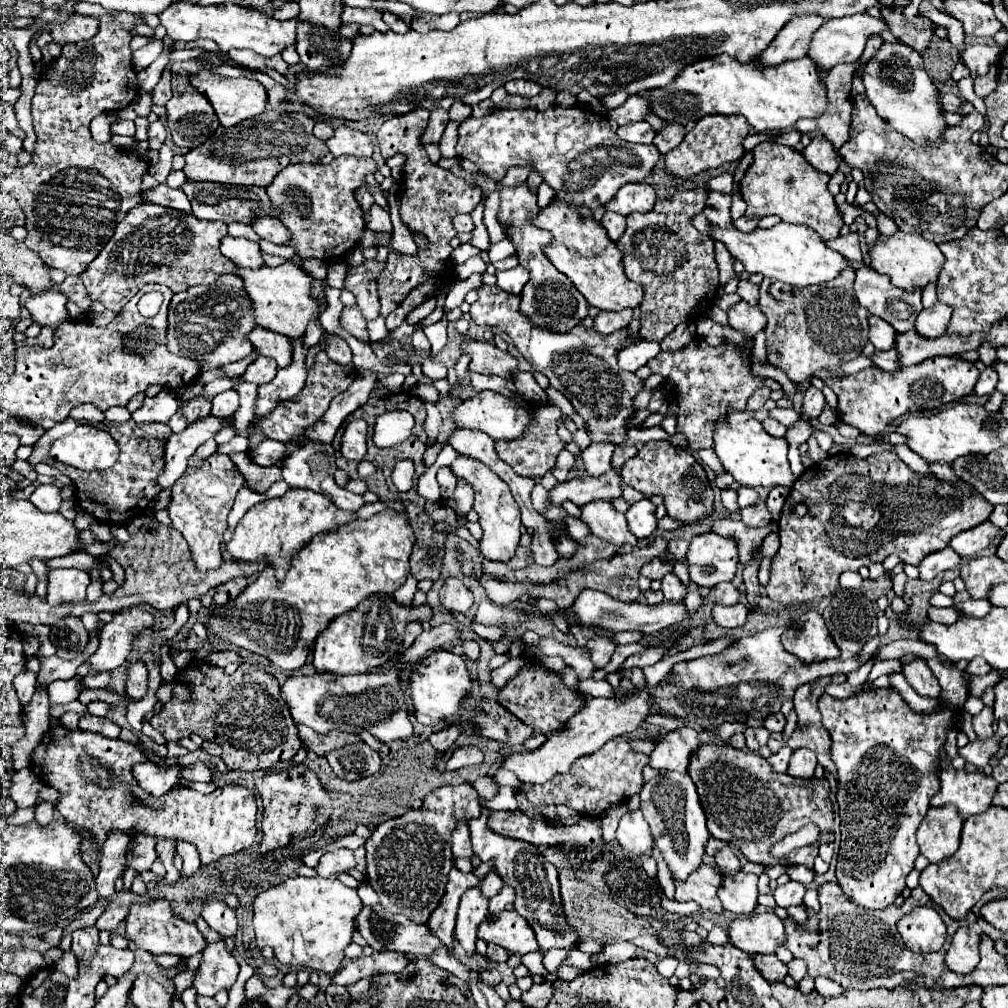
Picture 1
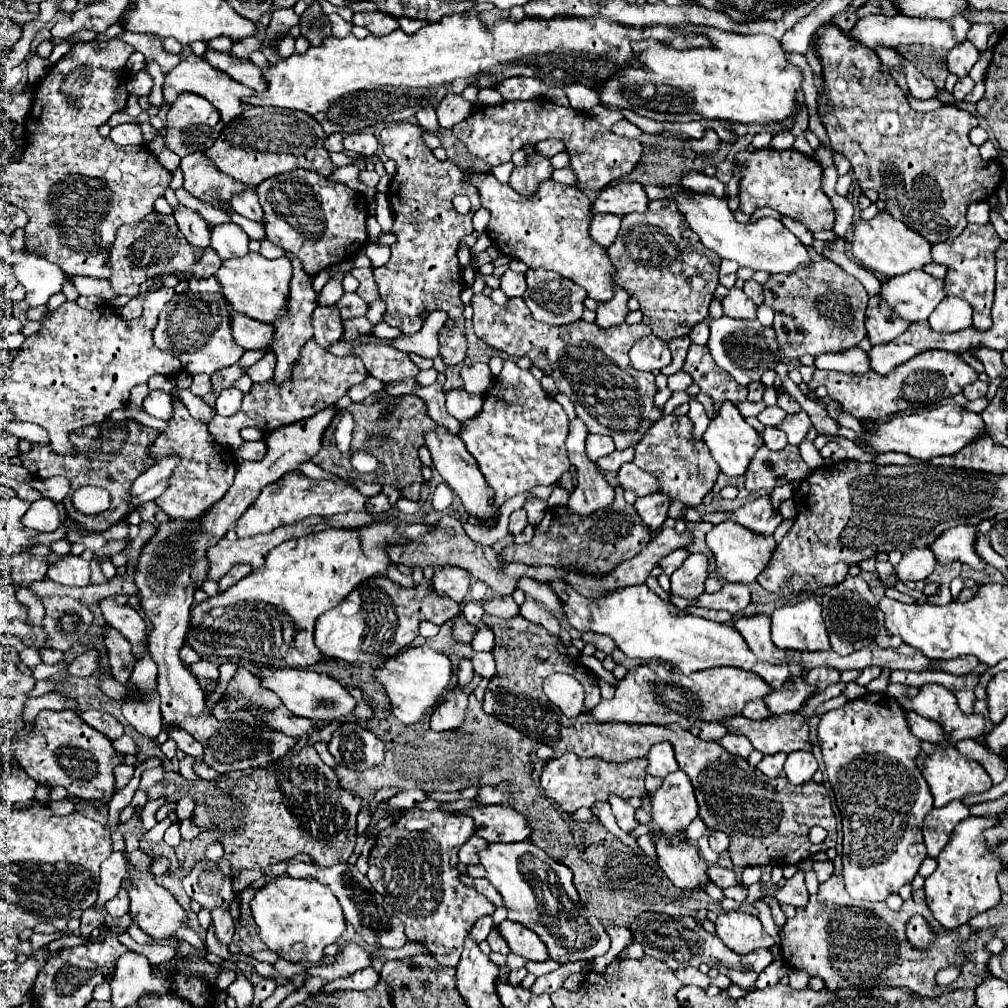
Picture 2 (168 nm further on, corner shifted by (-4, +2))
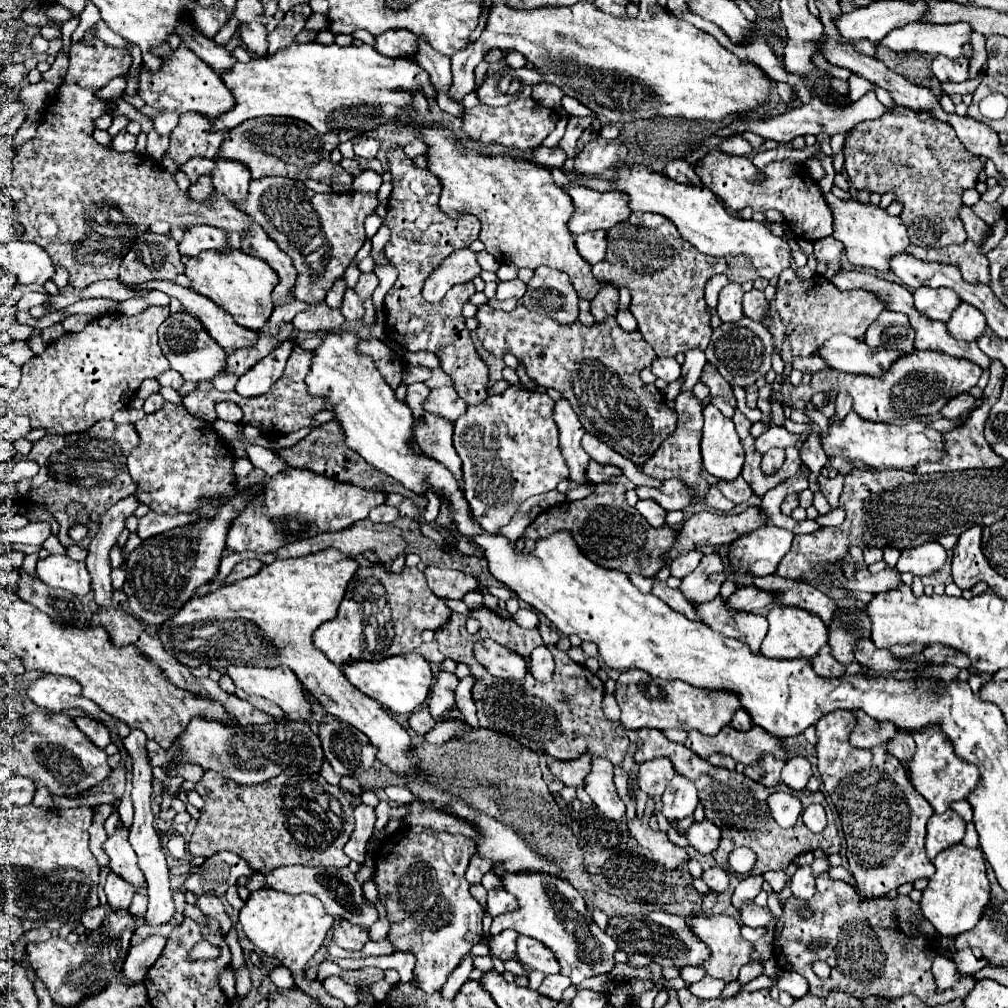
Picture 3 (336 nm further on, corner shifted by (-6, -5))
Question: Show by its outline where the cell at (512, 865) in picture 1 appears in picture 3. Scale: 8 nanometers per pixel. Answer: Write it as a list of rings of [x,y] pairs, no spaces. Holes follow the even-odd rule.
[[[496,863],[492,871],[500,877],[502,889],[516,897],[518,909],[494,917],[490,935],[496,935],[504,929],[514,929],[520,935],[542,941],[556,955],[560,973],[570,977],[574,985],[582,983],[588,977],[612,971],[614,951],[618,949],[618,943],[594,923],[582,893],[570,881],[556,879],[546,873],[510,873],[504,869],[504,863]]]

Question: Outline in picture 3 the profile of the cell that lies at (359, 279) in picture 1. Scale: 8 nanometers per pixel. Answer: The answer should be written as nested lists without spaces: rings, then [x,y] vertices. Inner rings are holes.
[[[362,273],[360,275],[360,281],[358,281],[358,285],[356,285],[356,293],[362,297],[362,299],[368,299],[368,297],[372,297],[372,293],[374,293],[374,289],[378,287],[378,277],[374,275],[374,273]]]

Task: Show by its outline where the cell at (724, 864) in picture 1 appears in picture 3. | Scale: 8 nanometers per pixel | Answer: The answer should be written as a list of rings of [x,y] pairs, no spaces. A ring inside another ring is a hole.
[[[704,819],[700,825],[692,825],[688,829],[688,845],[694,847],[698,853],[702,855],[710,855],[716,851],[718,843],[720,843],[720,829],[710,823],[708,819]]]

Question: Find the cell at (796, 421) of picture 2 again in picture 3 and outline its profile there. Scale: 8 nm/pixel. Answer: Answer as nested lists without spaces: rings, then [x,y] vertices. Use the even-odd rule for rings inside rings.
[[[770,427],[768,431],[764,431],[758,439],[756,439],[756,451],[760,453],[766,453],[770,447],[790,447],[790,445],[796,445],[800,441],[800,435],[798,433],[790,433],[786,431],[784,427]]]

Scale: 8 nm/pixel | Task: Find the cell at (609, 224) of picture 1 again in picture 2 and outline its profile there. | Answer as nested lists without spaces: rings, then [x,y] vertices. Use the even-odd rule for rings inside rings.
[[[596,214],[590,222],[590,238],[600,244],[602,248],[608,248],[610,242],[616,238],[620,230],[620,218],[610,214]]]

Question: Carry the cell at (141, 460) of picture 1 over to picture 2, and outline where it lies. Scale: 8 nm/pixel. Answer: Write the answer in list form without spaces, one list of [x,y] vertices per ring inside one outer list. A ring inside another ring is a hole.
[[[104,420],[100,424],[92,424],[90,428],[82,428],[68,436],[70,444],[74,444],[74,448],[78,448],[78,452],[74,456],[62,456],[62,454],[54,452],[48,444],[36,444],[36,446],[32,446],[32,450],[28,454],[20,454],[20,460],[22,460],[22,466],[32,476],[38,476],[38,478],[62,476],[66,472],[72,492],[86,484],[100,486],[110,492],[112,506],[106,512],[106,518],[104,518],[104,512],[92,514],[92,516],[76,512],[72,506],[72,496],[62,500],[66,506],[68,518],[72,518],[80,526],[80,534],[86,536],[88,532],[104,532],[106,528],[110,528],[114,522],[122,520],[130,512],[130,508],[126,504],[130,484],[134,482],[136,476],[140,476],[140,472],[144,472],[146,468],[150,468],[154,464],[152,458],[148,458],[148,448],[152,446],[156,436],[158,436],[156,430],[142,426],[140,422],[134,422],[134,420],[120,420],[120,422]]]

